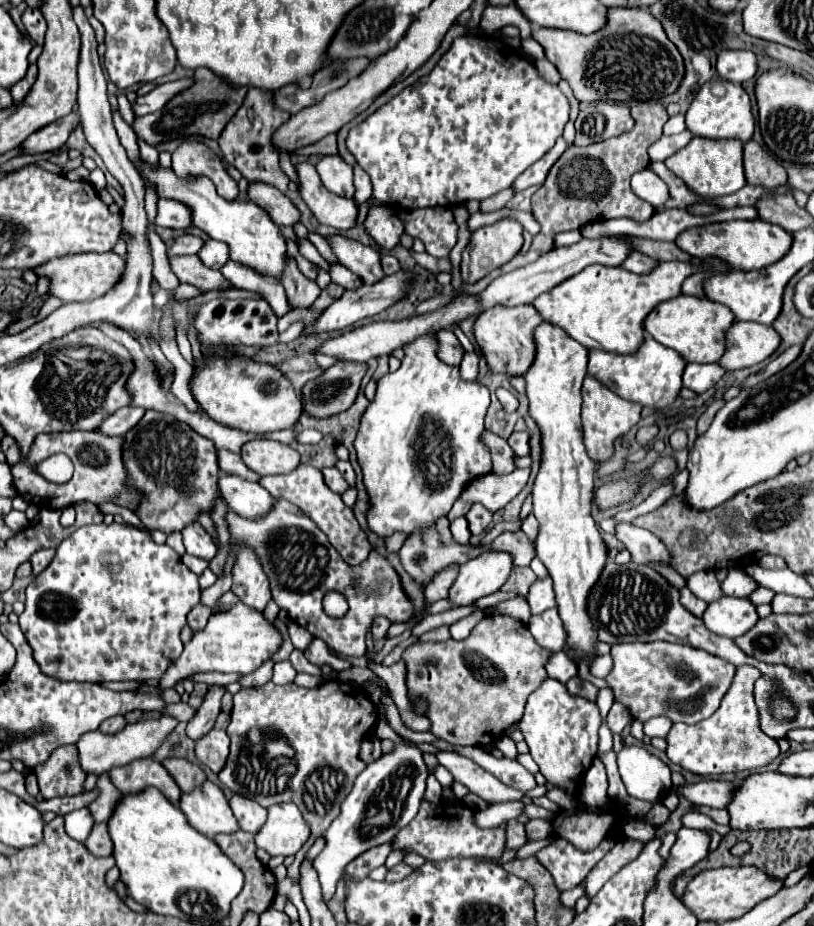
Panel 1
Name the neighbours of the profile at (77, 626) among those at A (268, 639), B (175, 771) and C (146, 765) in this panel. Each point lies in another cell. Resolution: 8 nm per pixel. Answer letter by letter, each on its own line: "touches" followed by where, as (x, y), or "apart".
A: touches (173, 662)
B: apart
C: apart

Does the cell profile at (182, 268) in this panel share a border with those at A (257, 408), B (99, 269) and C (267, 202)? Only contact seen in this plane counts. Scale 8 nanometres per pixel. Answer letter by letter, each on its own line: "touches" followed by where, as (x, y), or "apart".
A: apart
B: apart
C: apart

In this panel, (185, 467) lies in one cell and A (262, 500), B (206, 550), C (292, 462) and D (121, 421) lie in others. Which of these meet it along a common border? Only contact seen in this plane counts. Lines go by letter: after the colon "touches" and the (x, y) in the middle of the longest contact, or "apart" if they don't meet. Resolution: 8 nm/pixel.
A: touches (234, 475)
B: touches (188, 522)
C: touches (249, 467)
D: touches (135, 424)

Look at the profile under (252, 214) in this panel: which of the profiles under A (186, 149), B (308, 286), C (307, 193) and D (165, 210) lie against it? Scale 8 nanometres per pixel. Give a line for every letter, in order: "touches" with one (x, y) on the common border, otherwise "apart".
A: touches (208, 178)
B: touches (284, 267)
C: apart
D: touches (182, 204)

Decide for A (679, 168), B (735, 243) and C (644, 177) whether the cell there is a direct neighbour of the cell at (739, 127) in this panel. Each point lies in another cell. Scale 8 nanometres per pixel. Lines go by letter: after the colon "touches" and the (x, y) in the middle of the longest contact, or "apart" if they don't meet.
A: touches (718, 139)
B: apart
C: apart

